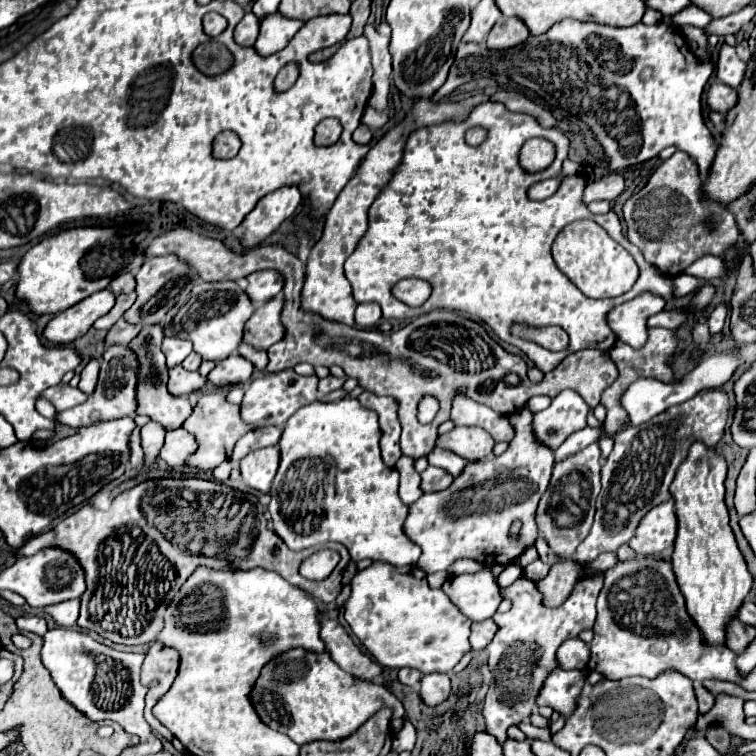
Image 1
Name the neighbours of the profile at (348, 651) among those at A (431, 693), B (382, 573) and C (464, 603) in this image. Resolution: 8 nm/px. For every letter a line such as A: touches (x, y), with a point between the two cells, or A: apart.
A: apart
B: touches (374, 660)
C: apart

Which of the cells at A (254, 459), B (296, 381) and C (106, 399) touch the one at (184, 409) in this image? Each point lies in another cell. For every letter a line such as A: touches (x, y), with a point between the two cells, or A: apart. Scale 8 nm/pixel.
A: apart
B: apart
C: touches (138, 376)

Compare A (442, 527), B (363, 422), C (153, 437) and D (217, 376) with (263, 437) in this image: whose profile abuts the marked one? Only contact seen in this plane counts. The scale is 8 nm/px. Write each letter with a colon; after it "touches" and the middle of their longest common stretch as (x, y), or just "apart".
A: apart
B: touches (280, 436)
C: apart
D: apart

